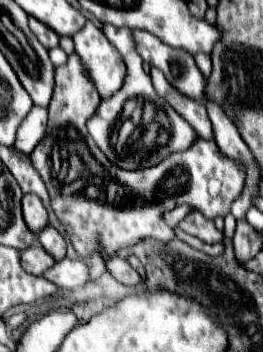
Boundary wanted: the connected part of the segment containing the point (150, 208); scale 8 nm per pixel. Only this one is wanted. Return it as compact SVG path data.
M72 53L68 63L56 69L56 87L48 107L48 129L30 153L34 169L50 191L52 207L70 231L74 249L80 255L98 253L100 243L108 255L114 255L118 249L130 247L144 237L168 241L174 231L162 221L162 213L184 203L208 219L230 213L232 201L242 191L244 171L220 153L216 141L196 139L184 153L172 153L154 167L124 171L104 157L86 131L86 121L98 103L100 93L96 93L96 85L88 81L80 57Z

